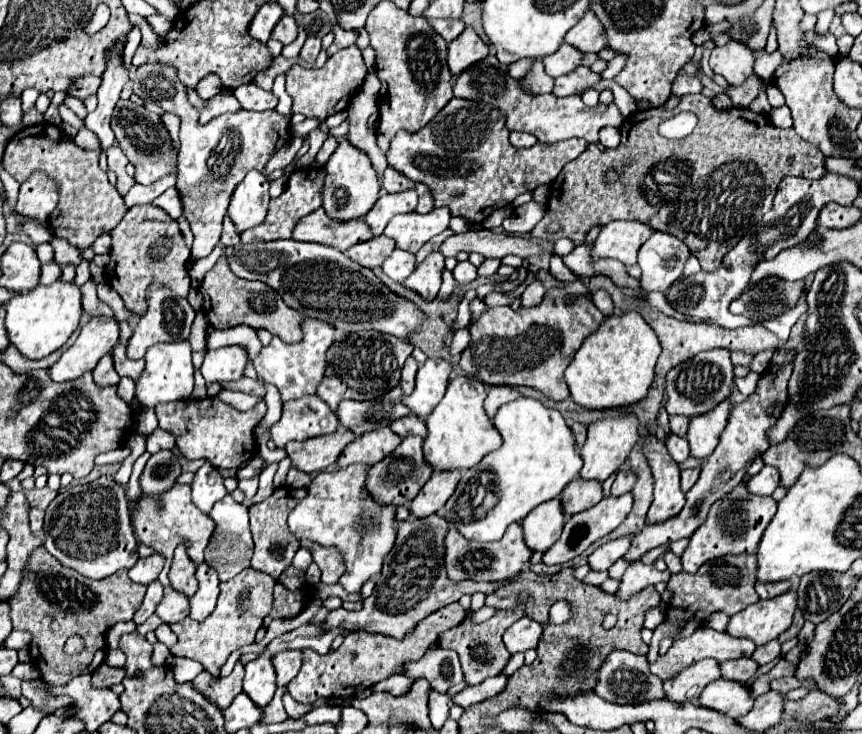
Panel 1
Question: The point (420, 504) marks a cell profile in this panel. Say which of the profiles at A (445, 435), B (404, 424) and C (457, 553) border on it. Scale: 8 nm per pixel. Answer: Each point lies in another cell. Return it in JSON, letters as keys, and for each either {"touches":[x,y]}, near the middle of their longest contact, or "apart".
{"A":{"touches":[450,469]},"B":"apart","C":"apart"}

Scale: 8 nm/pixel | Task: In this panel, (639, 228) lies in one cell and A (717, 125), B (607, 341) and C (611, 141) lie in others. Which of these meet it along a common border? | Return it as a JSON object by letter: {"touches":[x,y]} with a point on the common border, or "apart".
{"A":{"touches":[631,219]},"B":"apart","C":"apart"}

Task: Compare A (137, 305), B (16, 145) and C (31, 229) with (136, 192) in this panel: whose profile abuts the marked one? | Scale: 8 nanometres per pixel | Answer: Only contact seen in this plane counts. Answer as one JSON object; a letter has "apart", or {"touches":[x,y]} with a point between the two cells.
{"A":{"touches":[141,203]},"B":{"touches":[124,203]},"C":"apart"}

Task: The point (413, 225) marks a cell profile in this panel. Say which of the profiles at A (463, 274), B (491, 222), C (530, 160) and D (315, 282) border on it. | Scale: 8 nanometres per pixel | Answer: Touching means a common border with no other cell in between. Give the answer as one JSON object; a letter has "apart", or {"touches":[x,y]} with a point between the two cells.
{"A":"apart","B":"apart","C":{"touches":[447,206]},"D":"apart"}

